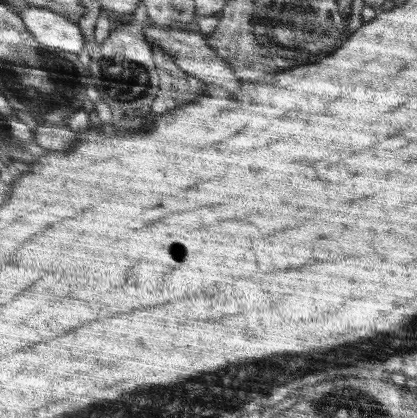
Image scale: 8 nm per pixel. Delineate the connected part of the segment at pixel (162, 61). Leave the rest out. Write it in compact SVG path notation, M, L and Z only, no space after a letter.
M154 44L156 53L155 60L157 67L161 72L161 92L157 96L157 100L152 106L152 110L156 114L166 114L171 110L186 106L195 100L198 100L206 93L206 84L194 75L186 72L178 63L177 58L170 54L163 46Z

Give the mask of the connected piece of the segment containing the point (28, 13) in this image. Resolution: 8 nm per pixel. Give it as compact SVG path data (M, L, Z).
M30 7L21 13L26 26L34 33L34 36L51 50L64 49L78 54L86 48L86 36L77 20L70 19L52 9L42 7Z

